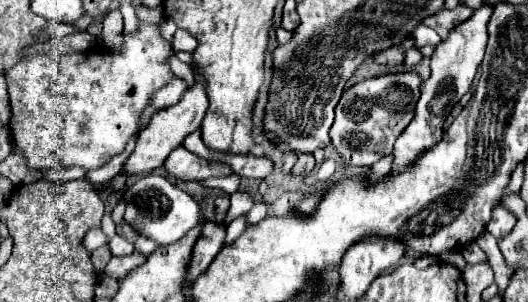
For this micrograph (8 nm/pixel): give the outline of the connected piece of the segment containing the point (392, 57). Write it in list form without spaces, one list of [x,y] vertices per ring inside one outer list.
[[[388,48],[373,55],[374,61],[378,64],[390,66],[401,65],[402,58],[404,58],[404,50],[398,50],[398,48]]]

